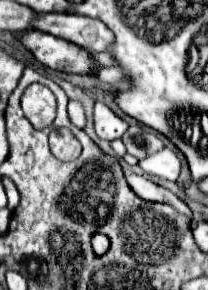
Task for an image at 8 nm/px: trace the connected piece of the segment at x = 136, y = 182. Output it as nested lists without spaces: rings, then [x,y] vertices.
[[[132,172],[132,174],[126,174],[126,180],[128,180],[130,188],[132,188],[140,198],[152,200],[152,202],[164,202],[164,204],[170,204],[170,206],[176,208],[180,214],[184,214],[186,218],[192,220],[190,208],[188,208],[178,196],[174,196],[170,190],[166,190],[166,188],[154,184],[152,180],[148,180],[148,178],[144,178],[144,176],[138,176],[138,174],[134,174],[134,172]]]

